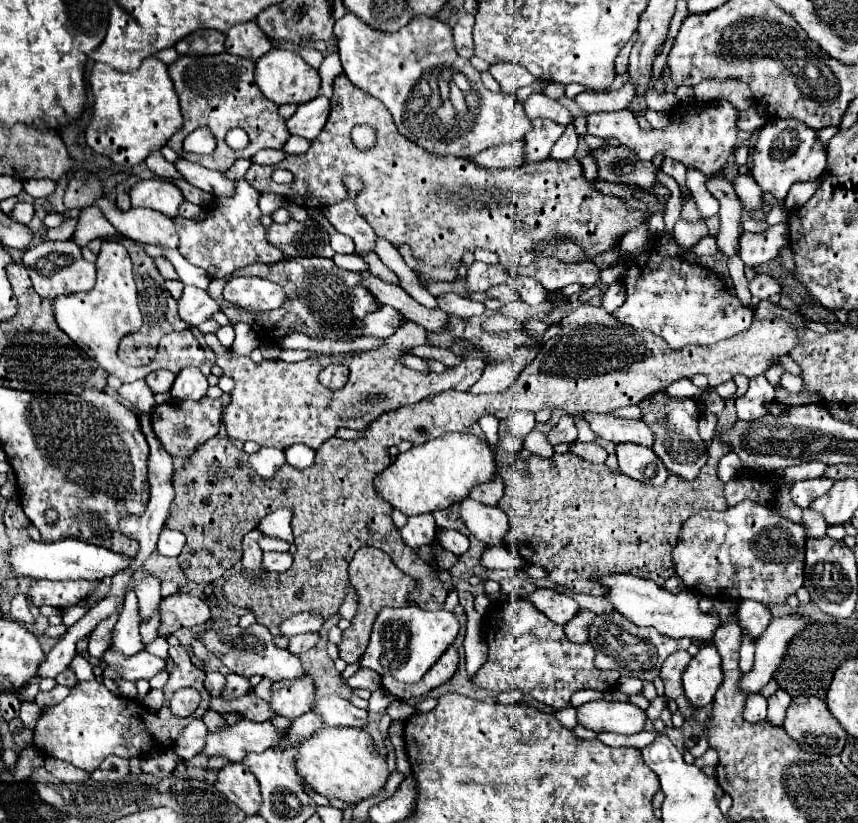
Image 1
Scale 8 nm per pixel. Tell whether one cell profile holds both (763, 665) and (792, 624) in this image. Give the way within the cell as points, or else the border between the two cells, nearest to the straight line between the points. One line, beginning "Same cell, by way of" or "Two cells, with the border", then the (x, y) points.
Same cell, by way of (777, 645)

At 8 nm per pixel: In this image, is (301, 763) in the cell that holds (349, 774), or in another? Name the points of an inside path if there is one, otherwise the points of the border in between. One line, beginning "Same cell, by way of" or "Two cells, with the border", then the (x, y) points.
Same cell, by way of (327, 771)

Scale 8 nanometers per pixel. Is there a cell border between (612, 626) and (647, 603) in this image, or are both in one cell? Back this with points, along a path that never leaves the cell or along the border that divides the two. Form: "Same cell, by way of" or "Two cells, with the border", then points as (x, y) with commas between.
Two cells, with the border (614, 611), (618, 611), (630, 622), (638, 626), (655, 628), (664, 636), (694, 641)

